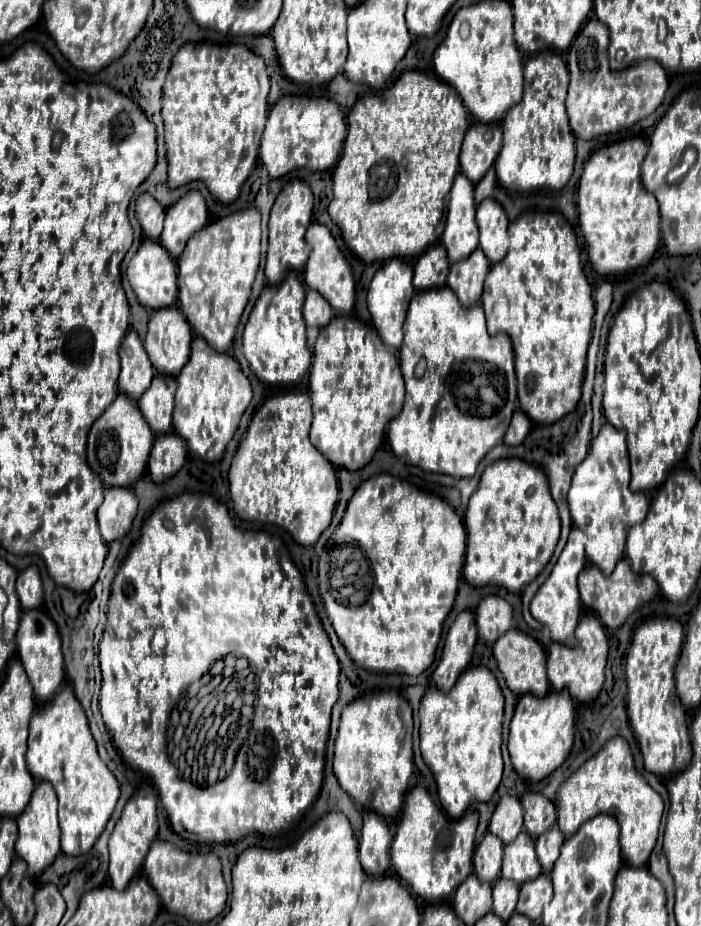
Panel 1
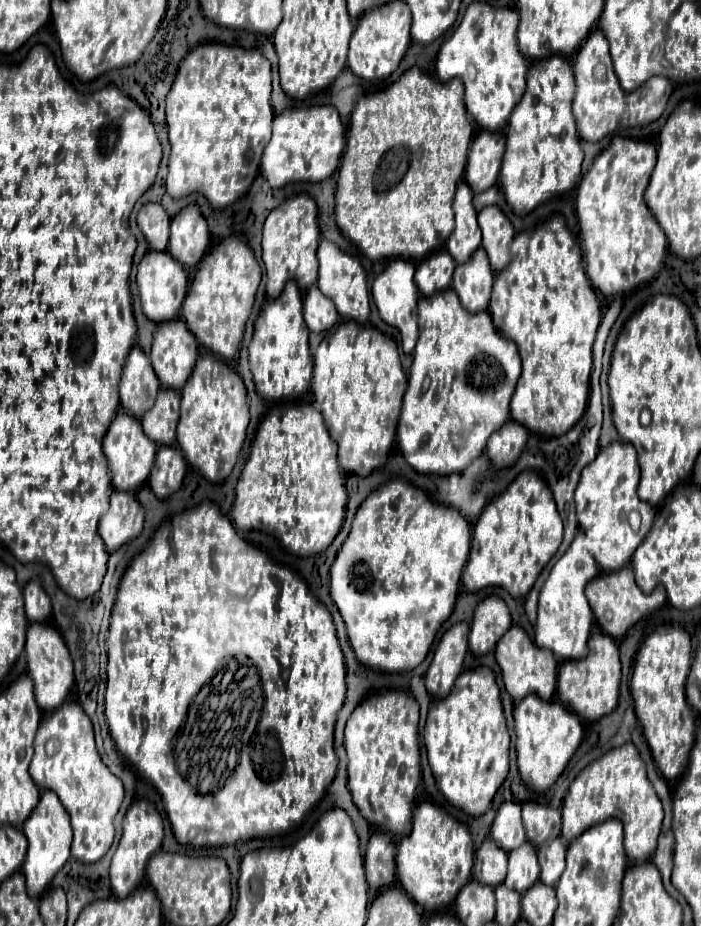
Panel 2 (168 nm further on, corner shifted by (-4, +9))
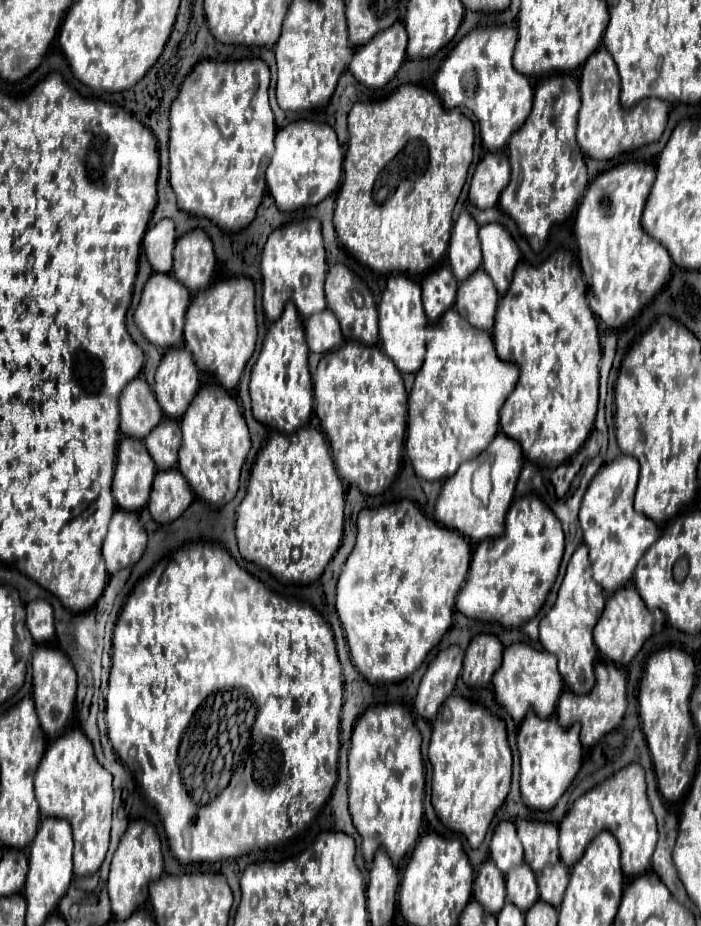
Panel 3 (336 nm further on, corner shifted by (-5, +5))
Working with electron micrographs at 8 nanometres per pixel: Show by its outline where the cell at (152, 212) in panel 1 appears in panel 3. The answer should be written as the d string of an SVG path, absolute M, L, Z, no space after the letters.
M160 219L158 223L150 225L142 243L152 269L158 273L170 273L172 249L176 243L174 223L170 219Z

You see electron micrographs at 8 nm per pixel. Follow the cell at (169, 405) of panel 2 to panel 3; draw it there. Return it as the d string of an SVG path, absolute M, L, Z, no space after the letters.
M162 417L160 425L156 425L148 437L144 437L144 445L158 469L172 469L172 465L176 465L180 439L180 421L172 417Z

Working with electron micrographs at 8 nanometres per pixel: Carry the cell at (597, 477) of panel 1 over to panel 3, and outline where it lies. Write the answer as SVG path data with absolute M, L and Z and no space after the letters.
M620 455L614 461L602 465L596 477L590 481L578 514L583 537L582 543L588 545L590 575L598 585L604 585L606 593L614 593L632 579L634 567L644 555L644 551L660 537L658 525L634 511L632 497L636 493L640 475L640 465L634 457Z

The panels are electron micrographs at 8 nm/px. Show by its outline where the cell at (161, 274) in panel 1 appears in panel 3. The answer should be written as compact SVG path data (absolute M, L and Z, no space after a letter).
M152 273L144 285L140 305L134 311L134 321L138 329L150 343L154 343L160 349L182 345L184 313L190 303L190 297L192 293L184 285L180 285L180 281L176 281L176 277L172 277L170 273Z

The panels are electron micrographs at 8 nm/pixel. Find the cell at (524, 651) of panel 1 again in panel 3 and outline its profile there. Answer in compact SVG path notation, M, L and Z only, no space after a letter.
M512 643L504 651L502 665L496 669L492 677L492 685L498 703L512 715L514 721L522 721L530 707L536 711L536 715L544 719L552 717L556 711L556 701L564 691L564 681L558 673L556 657L552 657L550 653L536 651L526 643Z

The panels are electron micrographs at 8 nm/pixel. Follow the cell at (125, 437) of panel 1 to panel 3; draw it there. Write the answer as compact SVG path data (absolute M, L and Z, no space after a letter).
M122 437L116 453L116 473L112 481L112 493L116 505L128 511L140 511L148 503L148 489L156 475L156 463L148 457L142 441L134 437Z

